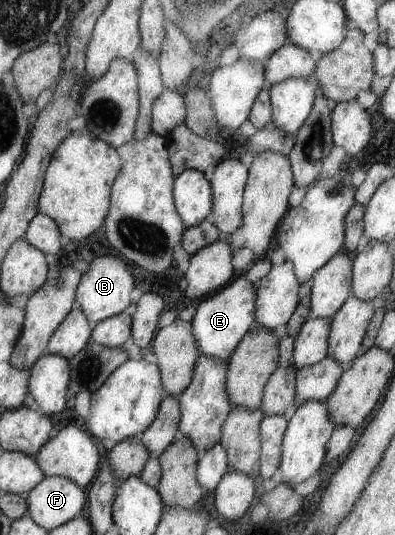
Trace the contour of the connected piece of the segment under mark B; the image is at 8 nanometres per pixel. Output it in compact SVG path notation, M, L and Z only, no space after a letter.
M99 256L91 262L89 270L82 274L77 288L76 305L88 319L103 321L107 317L118 315L129 306L133 288L133 274L129 272L129 266L123 260L119 260L117 256Z

